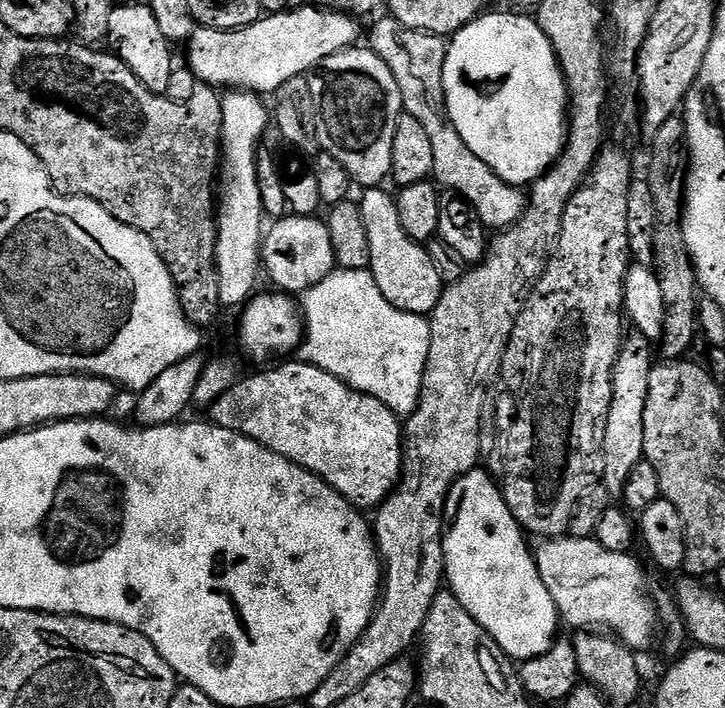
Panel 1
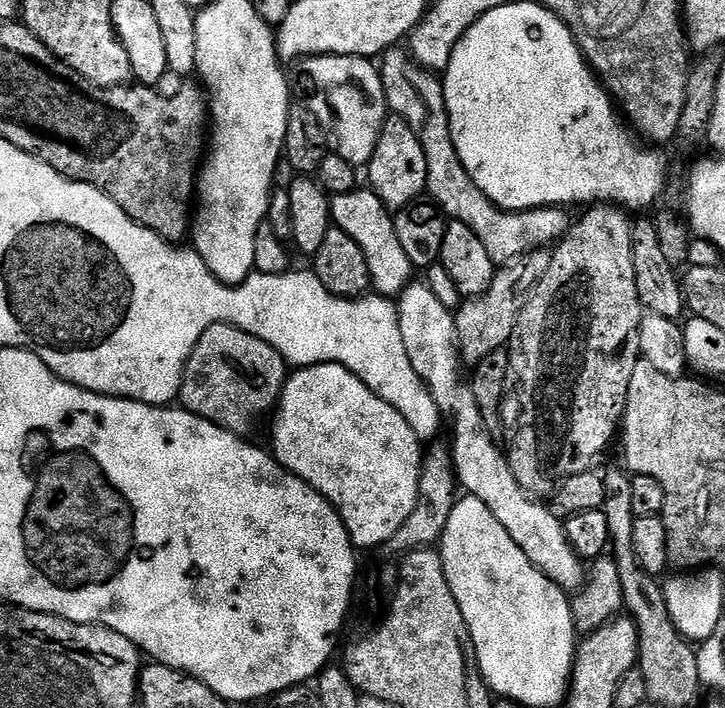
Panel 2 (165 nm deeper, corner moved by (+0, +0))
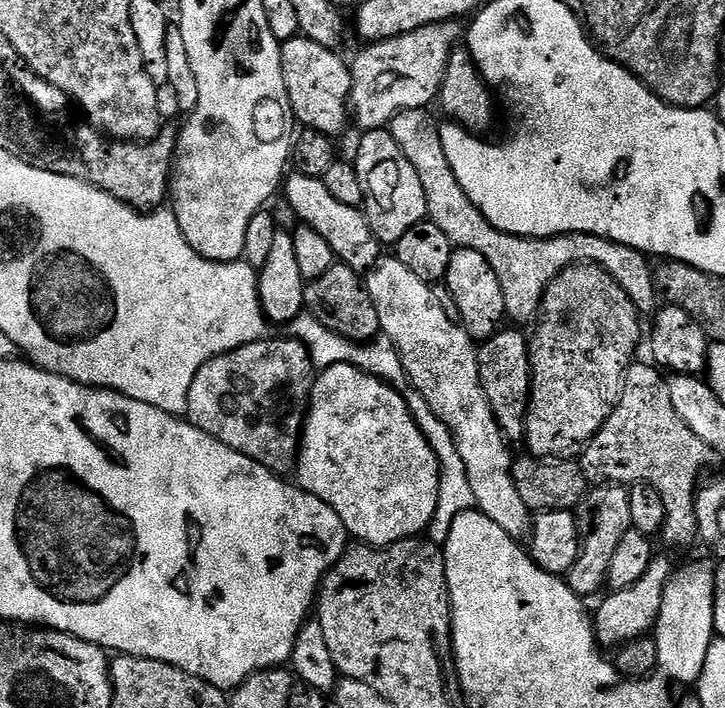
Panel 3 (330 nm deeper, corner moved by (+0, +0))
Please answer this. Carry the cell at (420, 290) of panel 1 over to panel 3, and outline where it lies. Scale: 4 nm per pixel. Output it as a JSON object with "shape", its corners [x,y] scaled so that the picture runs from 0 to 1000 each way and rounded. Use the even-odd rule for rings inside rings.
{"shape":[[[412,246],[399,247],[390,256],[389,277],[397,281],[404,302],[414,309],[412,315],[418,321],[439,325],[439,331],[444,331],[444,336],[450,336],[450,342],[455,342],[455,353],[461,353],[468,371],[483,376],[498,387],[512,384],[524,371],[527,346],[514,333],[506,305],[498,295],[476,291],[472,285],[466,285],[466,280],[461,280],[455,274],[455,268],[450,268],[446,253]]]}

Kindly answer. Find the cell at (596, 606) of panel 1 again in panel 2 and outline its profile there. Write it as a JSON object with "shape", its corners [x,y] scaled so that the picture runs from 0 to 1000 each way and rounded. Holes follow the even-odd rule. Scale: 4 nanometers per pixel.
{"shape":[[[570,398],[563,408],[549,421],[549,439],[552,442],[552,465],[554,483],[560,483],[561,499],[577,523],[579,537],[593,551],[599,568],[604,568],[608,589],[623,597],[623,633],[621,643],[625,660],[629,662],[629,675],[633,688],[644,699],[657,701],[670,709],[670,720],[698,743],[698,754],[714,766],[714,777],[731,788],[731,794],[743,808],[753,811],[779,833],[793,833],[807,823],[808,797],[789,775],[783,756],[778,747],[779,736],[771,734],[754,710],[728,699],[714,686],[714,675],[709,675],[709,664],[703,664],[697,634],[684,629],[686,617],[673,606],[670,596],[665,596],[665,579],[659,579],[659,568],[654,568],[651,544],[643,535],[643,516],[634,506],[634,484],[629,482],[629,449],[626,441],[610,432],[604,421],[590,407],[589,400]]]}

